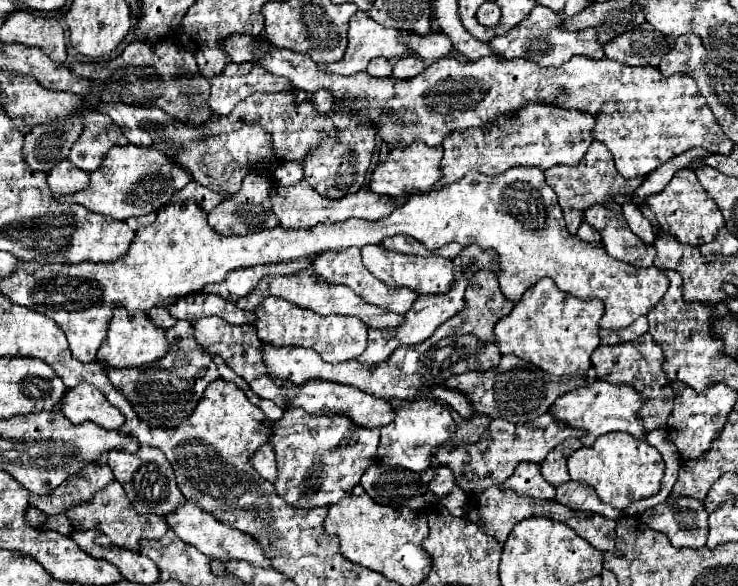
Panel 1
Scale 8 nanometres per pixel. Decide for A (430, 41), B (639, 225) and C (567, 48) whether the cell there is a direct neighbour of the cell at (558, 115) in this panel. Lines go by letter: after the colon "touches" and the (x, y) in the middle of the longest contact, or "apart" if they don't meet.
A: apart
B: apart
C: apart

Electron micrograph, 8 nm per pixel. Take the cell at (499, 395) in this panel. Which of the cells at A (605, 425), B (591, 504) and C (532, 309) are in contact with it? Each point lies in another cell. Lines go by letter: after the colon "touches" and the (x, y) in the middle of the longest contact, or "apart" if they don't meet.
A: touches (568, 391)
B: apart
C: touches (541, 368)

